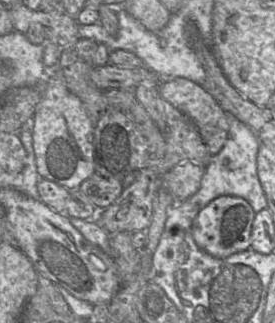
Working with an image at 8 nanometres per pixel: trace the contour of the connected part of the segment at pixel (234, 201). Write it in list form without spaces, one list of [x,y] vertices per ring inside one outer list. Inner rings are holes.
[[[222,195],[213,199],[200,212],[192,224],[192,236],[196,244],[216,258],[226,258],[251,247],[251,231],[255,212],[243,198]]]

